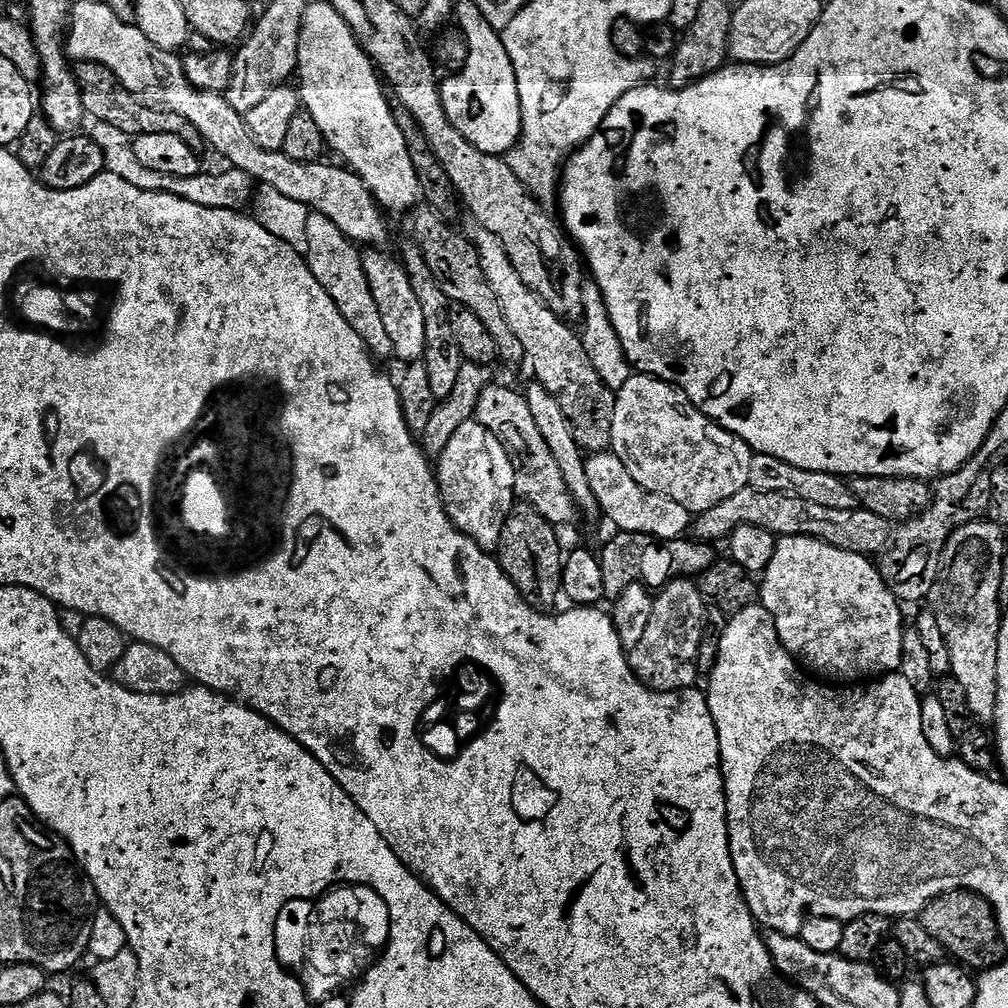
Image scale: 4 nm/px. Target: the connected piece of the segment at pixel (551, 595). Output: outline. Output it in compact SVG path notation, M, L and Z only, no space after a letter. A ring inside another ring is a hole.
M520 502L513 507L498 549L500 569L514 582L516 591L522 594L525 605L530 608L552 610L556 599L561 599L566 552L560 549L557 525L552 524L538 510Z

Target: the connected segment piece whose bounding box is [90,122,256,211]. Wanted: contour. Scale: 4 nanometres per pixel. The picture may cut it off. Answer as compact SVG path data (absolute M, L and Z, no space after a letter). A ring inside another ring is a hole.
M95 123L90 130L92 140L102 147L105 171L112 172L116 177L137 186L143 192L168 192L183 200L194 202L195 205L206 206L210 209L230 209L239 211L251 203L255 195L256 183L252 176L244 171L236 169L223 174L223 176L210 176L203 173L195 175L194 178L170 178L169 175L159 174L154 170L147 170L142 162L135 157L132 148L132 138L122 130L117 130L109 123Z

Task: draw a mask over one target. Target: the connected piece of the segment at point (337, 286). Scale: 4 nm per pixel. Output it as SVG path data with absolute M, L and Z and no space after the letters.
M309 211L306 222L306 246L308 251L306 259L314 278L330 294L332 304L338 306L341 320L350 322L354 330L362 338L362 342L367 346L377 361L383 362L392 356L390 338L386 334L382 313L378 311L378 306L374 302L374 294L370 290L370 282L366 282L366 270L364 269L364 257L361 249L349 240L330 218L326 218L321 212Z

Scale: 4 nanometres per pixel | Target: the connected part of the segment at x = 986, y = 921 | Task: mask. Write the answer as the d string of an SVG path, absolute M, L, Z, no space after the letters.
M956 888L952 892L944 892L941 896L934 897L918 913L918 918L922 926L926 926L927 932L933 938L938 938L938 942L942 942L945 953L965 966L968 965L968 956L974 956L976 948L986 946L988 950L988 946L994 944L994 940L1004 940L991 902L966 888Z

